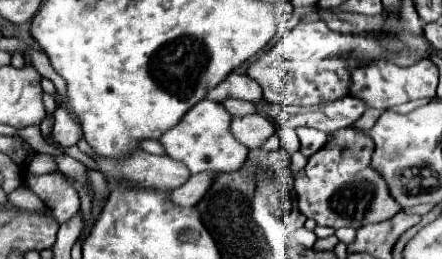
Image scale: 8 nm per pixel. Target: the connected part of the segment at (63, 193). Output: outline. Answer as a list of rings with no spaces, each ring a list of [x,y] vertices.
[[[57,172],[44,175],[24,173],[26,187],[30,187],[40,197],[58,223],[72,219],[80,209],[80,197],[72,183],[67,181]]]

